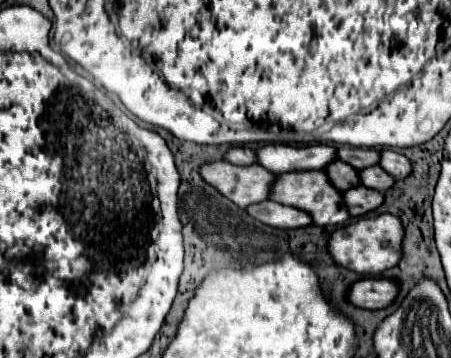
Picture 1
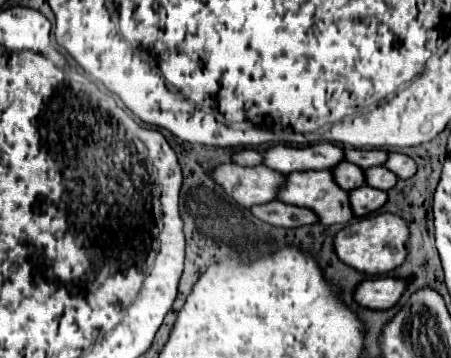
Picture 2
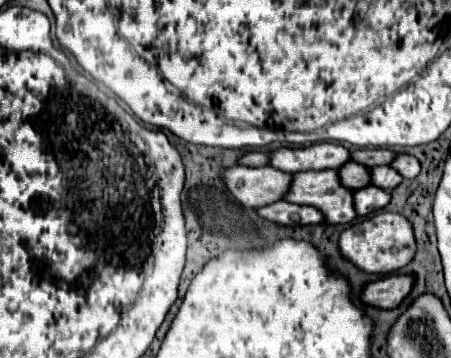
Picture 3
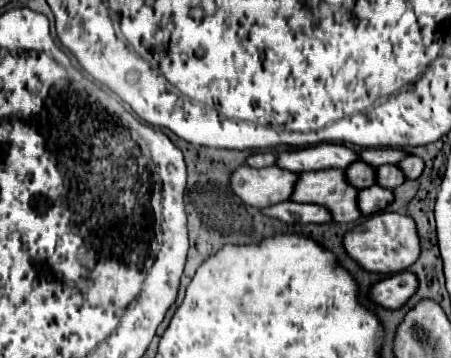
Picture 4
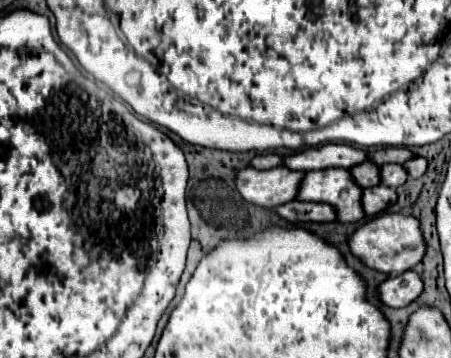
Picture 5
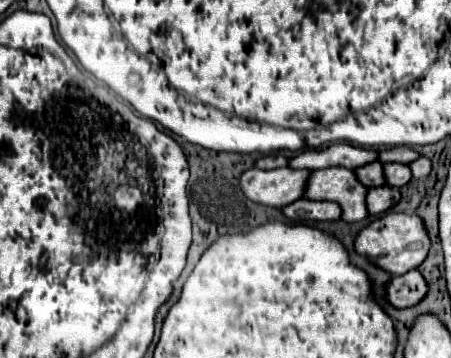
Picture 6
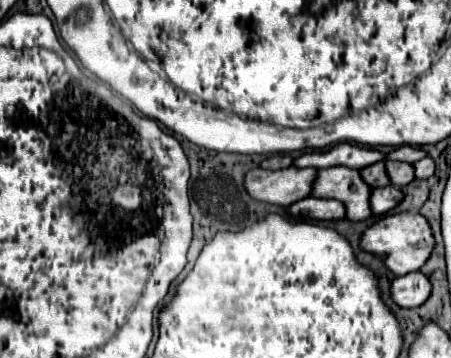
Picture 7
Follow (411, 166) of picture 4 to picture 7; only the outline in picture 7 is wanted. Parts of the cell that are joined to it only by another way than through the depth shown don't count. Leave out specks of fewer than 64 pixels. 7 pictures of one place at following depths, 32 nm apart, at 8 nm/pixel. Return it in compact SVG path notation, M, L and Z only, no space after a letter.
M426 156L424 160L414 162L412 166L414 166L416 178L430 178L430 176L434 174L434 162L432 162L432 158L428 158L428 156Z

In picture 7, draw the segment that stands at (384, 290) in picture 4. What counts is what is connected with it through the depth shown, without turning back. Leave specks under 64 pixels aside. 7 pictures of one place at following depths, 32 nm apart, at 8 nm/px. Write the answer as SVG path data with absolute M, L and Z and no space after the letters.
M410 272L394 278L390 286L390 296L400 308L420 306L430 296L430 282L422 272Z

